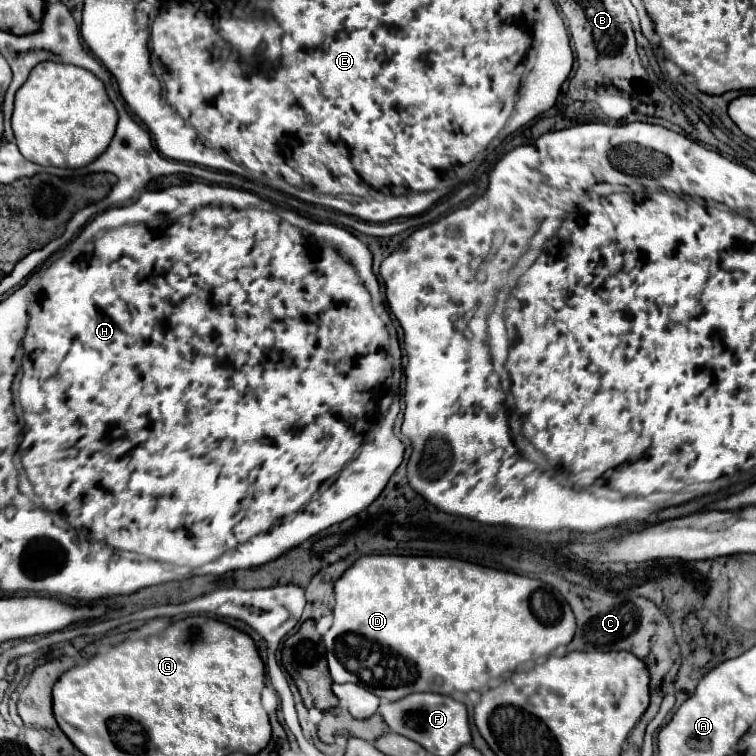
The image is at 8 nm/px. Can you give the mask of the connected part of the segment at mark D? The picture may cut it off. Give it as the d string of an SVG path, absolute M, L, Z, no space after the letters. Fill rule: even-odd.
M361 556L337 582L335 582L335 608L333 608L333 614L335 614L335 620L333 620L333 626L323 634L323 642L325 642L325 648L327 648L327 662L329 662L329 672L331 672L331 678L333 682L337 684L345 684L345 682L353 682L353 684L361 684L365 688L369 688L375 696L379 696L381 700L401 700L401 696L409 696L413 692L441 692L441 694L451 694L453 690L457 692L469 692L469 690L479 690L481 686L485 686L491 678L501 676L506 672L514 671L523 662L529 662L529 660L537 660L541 656L549 656L549 652L553 652L557 646L561 644L569 644L569 640L573 638L575 634L575 616L573 612L569 610L569 604L565 602L565 598L549 584L541 582L541 580L533 580L533 578L527 578L527 576L519 576L519 574L513 574L513 572L503 572L503 570L493 570L493 568L485 568L485 566L479 566L479 564L471 564L471 562L465 562L465 560L457 560L457 558L443 558L443 556Z

